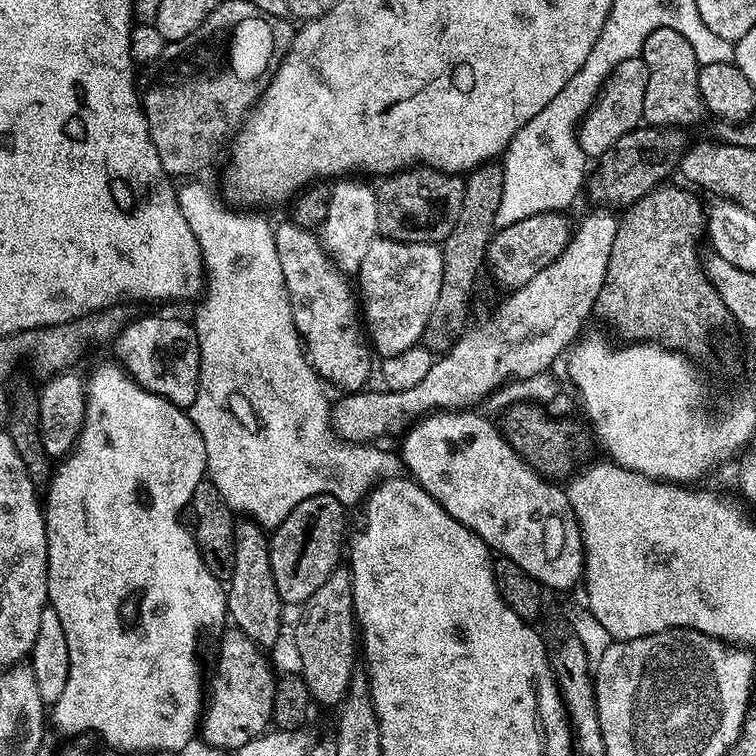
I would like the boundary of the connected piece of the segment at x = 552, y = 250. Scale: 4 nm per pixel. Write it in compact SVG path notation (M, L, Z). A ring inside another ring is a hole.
M563 211L533 214L530 218L493 231L486 253L486 268L492 271L493 278L504 290L521 288L534 278L534 274L538 274L538 270L546 270L546 266L566 250L574 231L573 221L568 221L566 216Z

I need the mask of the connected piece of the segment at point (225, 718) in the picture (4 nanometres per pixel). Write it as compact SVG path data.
M234 626L220 640L220 653L216 656L216 669L212 672L212 693L207 693L206 707L202 712L202 736L212 748L229 748L235 750L246 746L246 742L256 740L269 731L274 710L274 690L278 679L277 673L272 673L268 660L260 645L253 643L246 634L239 632Z

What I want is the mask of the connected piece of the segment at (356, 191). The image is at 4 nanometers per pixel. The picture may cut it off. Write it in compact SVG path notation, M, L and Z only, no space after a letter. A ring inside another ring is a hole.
M340 178L331 185L328 194L328 209L324 223L318 229L320 243L328 251L333 264L345 274L359 273L362 258L366 258L366 250L377 239L378 206L376 205L376 189L370 183L363 184L360 178Z

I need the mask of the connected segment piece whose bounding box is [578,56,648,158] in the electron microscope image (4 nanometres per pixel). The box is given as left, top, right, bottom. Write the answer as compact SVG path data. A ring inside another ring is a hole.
M640 56L626 58L626 62L618 62L618 66L614 66L596 103L580 122L578 135L585 157L599 158L605 150L618 142L618 138L622 138L622 134L630 134L641 127L644 118L642 102L646 102L647 81L646 62Z

